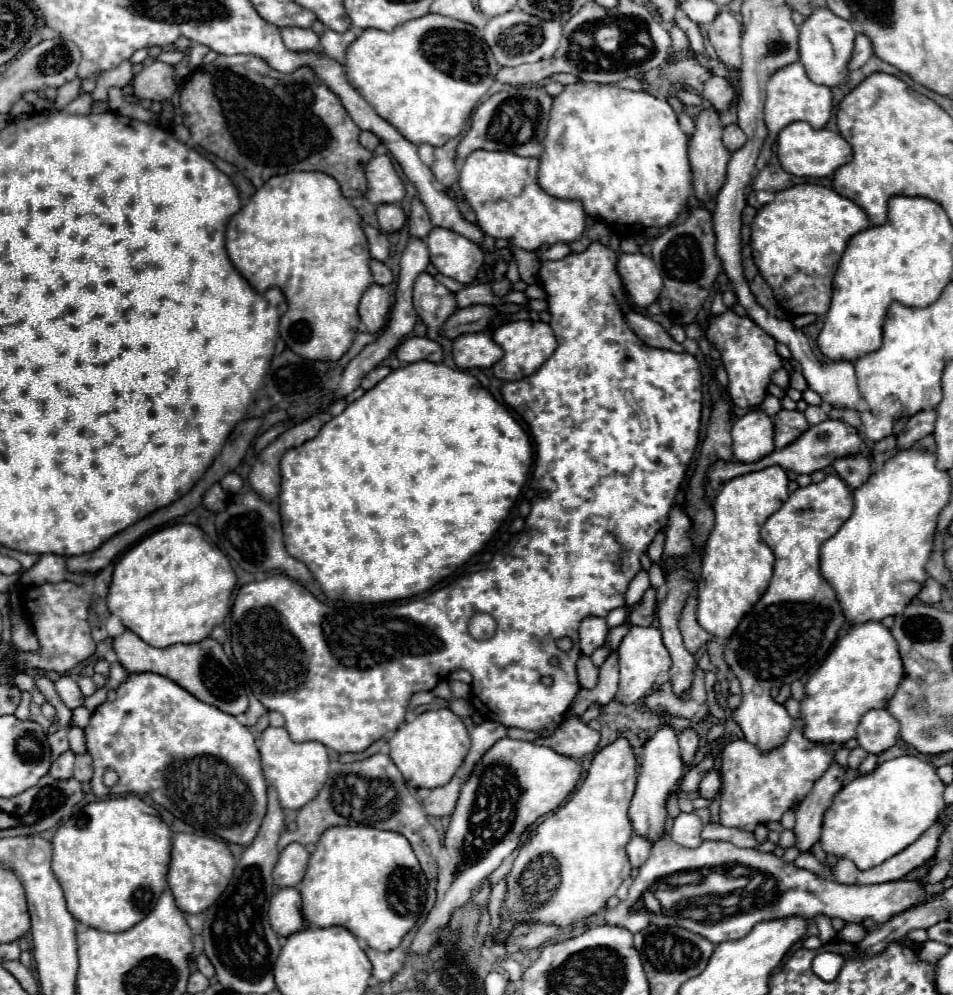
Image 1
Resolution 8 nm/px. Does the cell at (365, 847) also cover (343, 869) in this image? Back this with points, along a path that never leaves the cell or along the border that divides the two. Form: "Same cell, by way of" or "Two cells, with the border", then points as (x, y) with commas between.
Same cell, by way of (350, 856)

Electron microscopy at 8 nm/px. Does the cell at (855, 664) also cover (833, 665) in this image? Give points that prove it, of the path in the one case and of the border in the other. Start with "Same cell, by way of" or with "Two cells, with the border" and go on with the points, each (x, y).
Same cell, by way of (846, 666)

